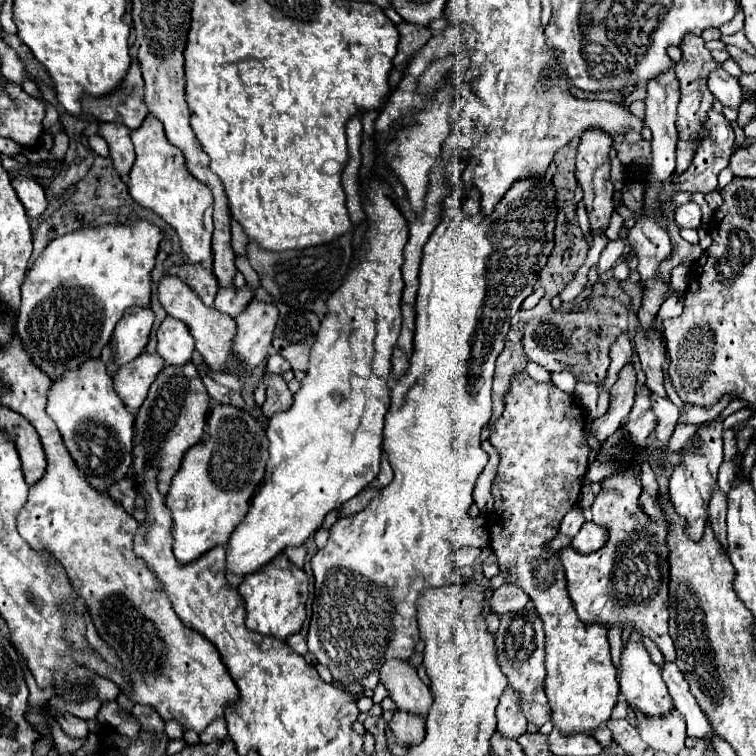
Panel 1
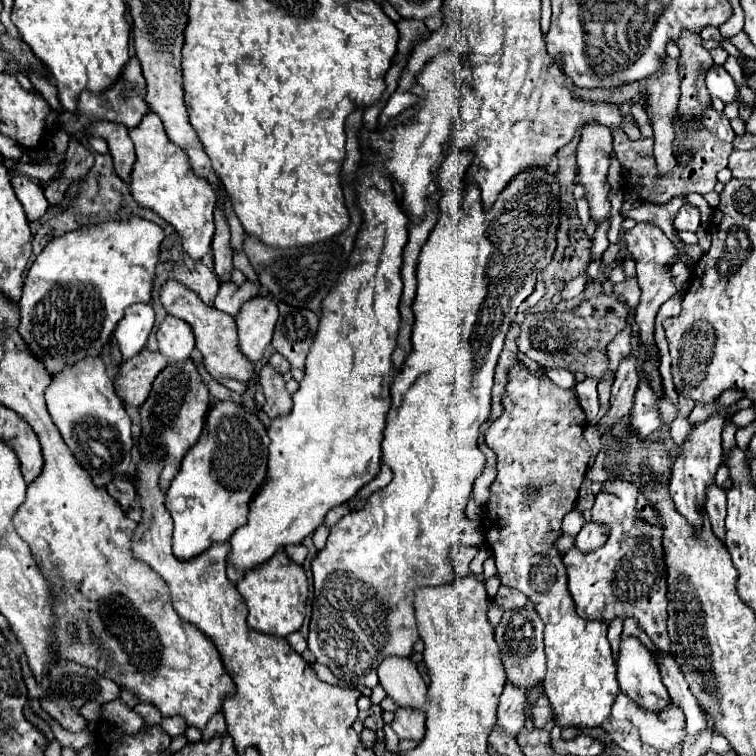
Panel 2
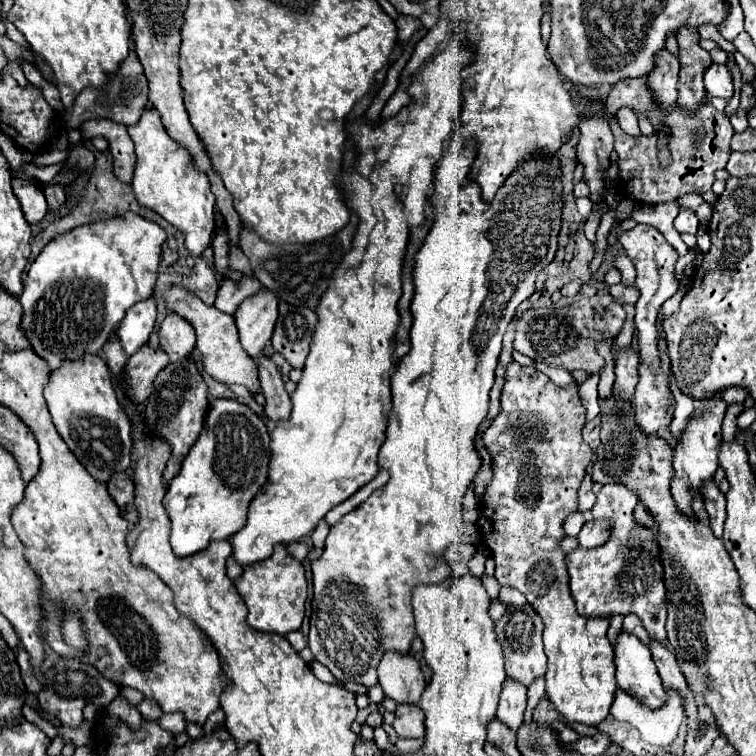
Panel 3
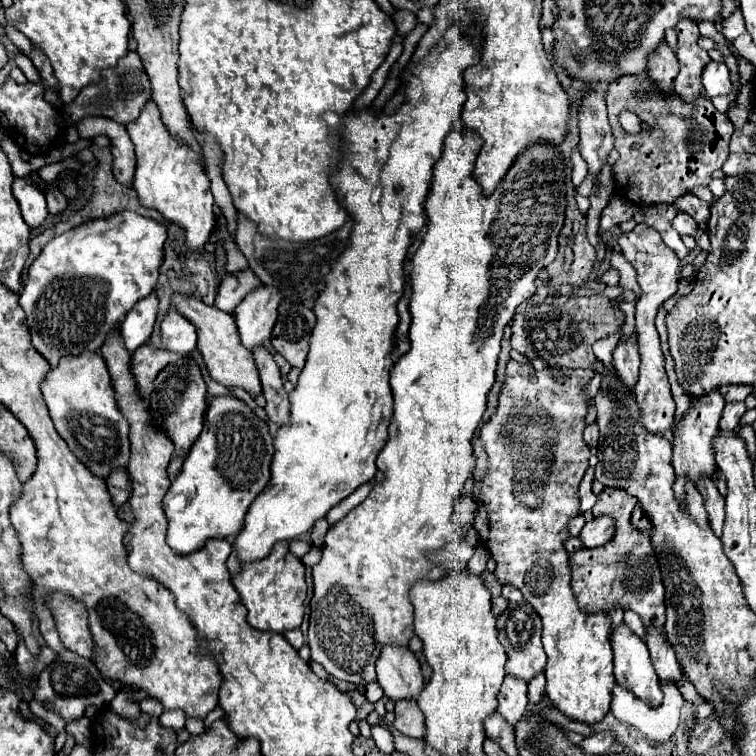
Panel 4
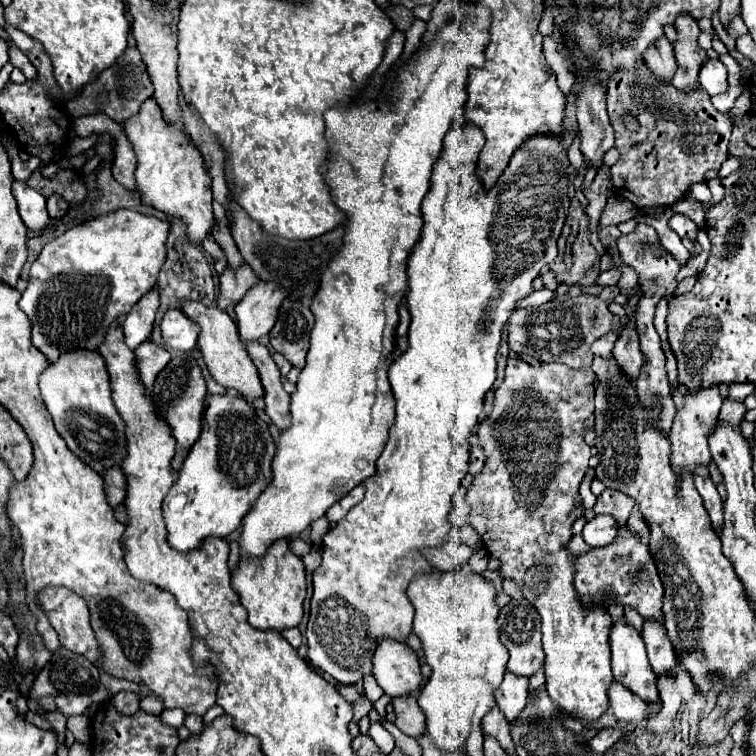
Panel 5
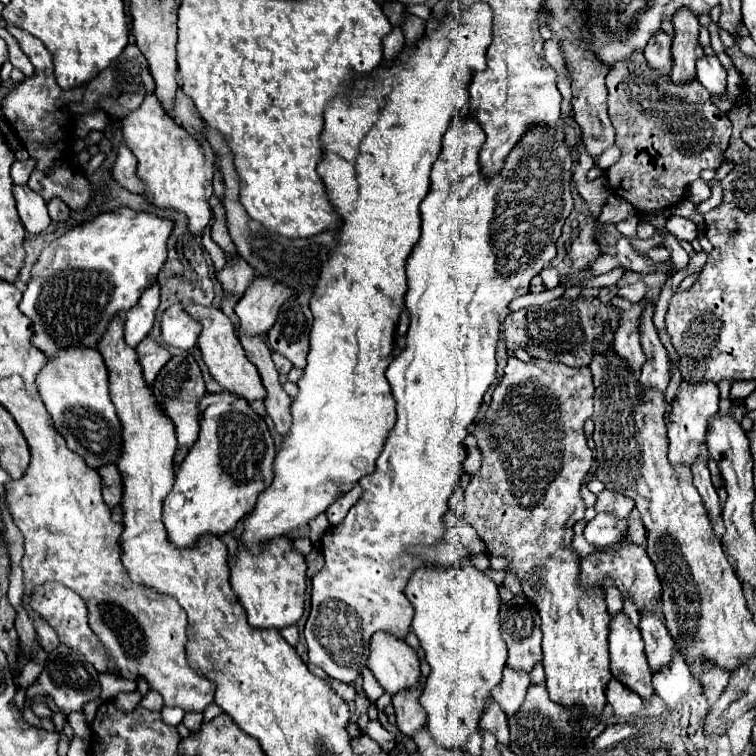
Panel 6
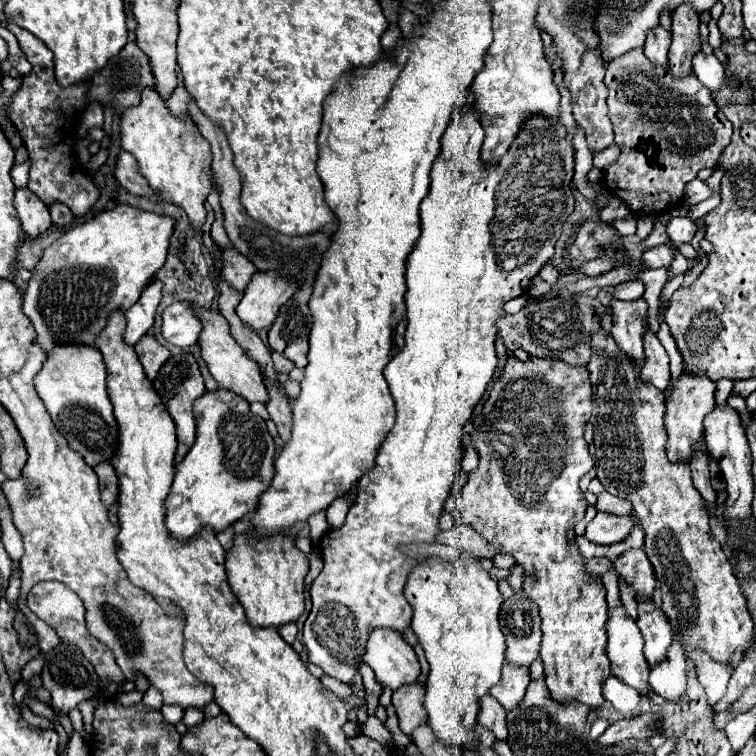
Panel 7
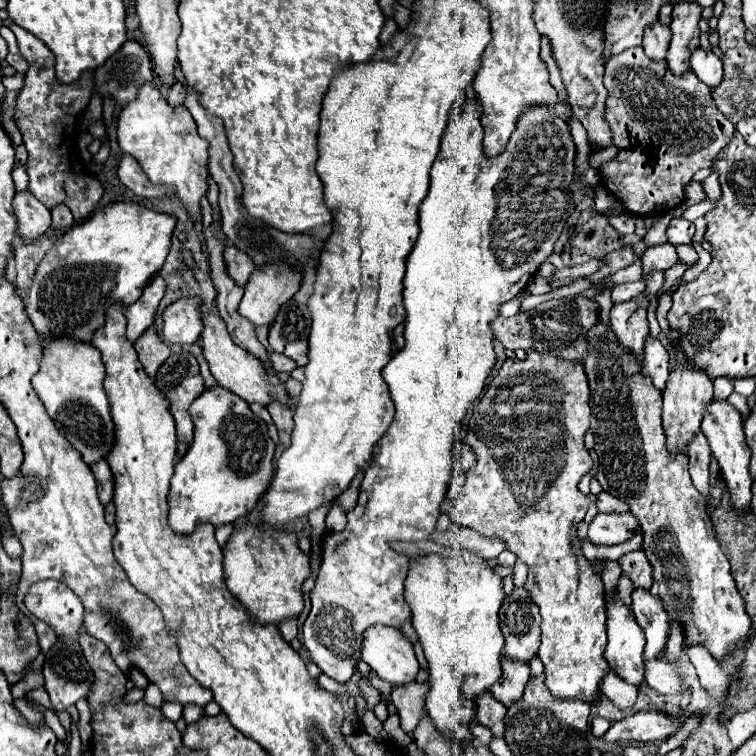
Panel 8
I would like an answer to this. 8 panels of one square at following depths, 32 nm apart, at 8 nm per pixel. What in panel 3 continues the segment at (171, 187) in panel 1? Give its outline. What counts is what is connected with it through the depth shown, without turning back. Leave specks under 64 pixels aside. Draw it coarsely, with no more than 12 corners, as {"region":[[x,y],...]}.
{"region":[[152,106],[128,128],[138,204],[156,210],[202,256],[214,194]]}

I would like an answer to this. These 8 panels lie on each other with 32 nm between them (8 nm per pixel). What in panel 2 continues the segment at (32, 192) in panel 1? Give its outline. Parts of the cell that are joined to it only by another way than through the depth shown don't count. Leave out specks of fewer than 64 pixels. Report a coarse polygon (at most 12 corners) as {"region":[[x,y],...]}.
{"region":[[14,176],[14,188],[30,222],[44,216],[42,188],[26,176]]}

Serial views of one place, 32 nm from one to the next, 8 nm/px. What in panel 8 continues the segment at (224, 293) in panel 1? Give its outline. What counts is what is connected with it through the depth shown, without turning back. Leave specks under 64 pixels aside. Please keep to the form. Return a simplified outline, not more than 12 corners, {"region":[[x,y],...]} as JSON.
{"region":[[226,246],[228,274],[244,286],[254,270],[246,252]]}

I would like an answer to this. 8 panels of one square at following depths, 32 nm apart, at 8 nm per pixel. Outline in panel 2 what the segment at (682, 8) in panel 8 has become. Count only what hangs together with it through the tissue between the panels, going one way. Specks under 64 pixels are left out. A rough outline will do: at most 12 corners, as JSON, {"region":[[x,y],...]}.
{"region":[[682,32],[678,114],[698,118],[710,106],[704,84],[714,66],[700,34]]}

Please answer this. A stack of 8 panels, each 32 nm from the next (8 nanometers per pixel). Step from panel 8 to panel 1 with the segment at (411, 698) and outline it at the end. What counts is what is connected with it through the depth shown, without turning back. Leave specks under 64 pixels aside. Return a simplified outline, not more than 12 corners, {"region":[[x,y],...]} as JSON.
{"region":[[402,710],[390,722],[398,744],[424,740],[424,718]]}

